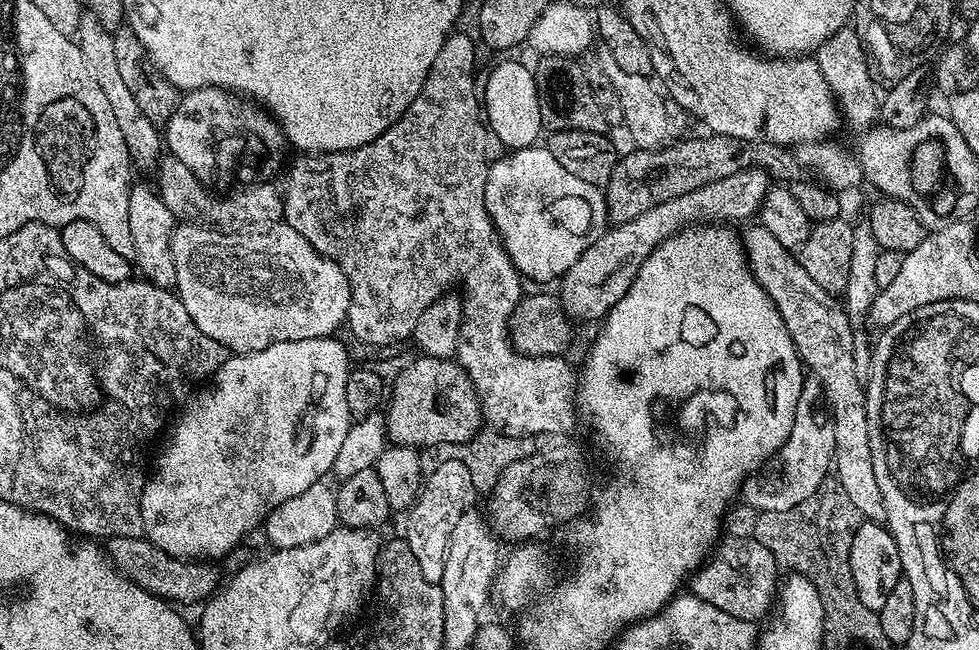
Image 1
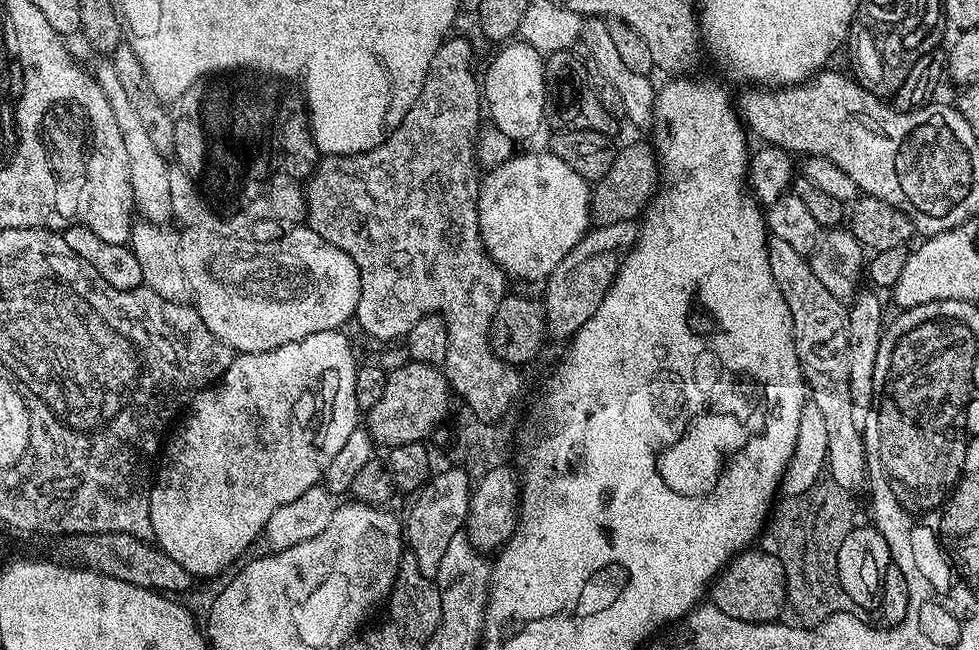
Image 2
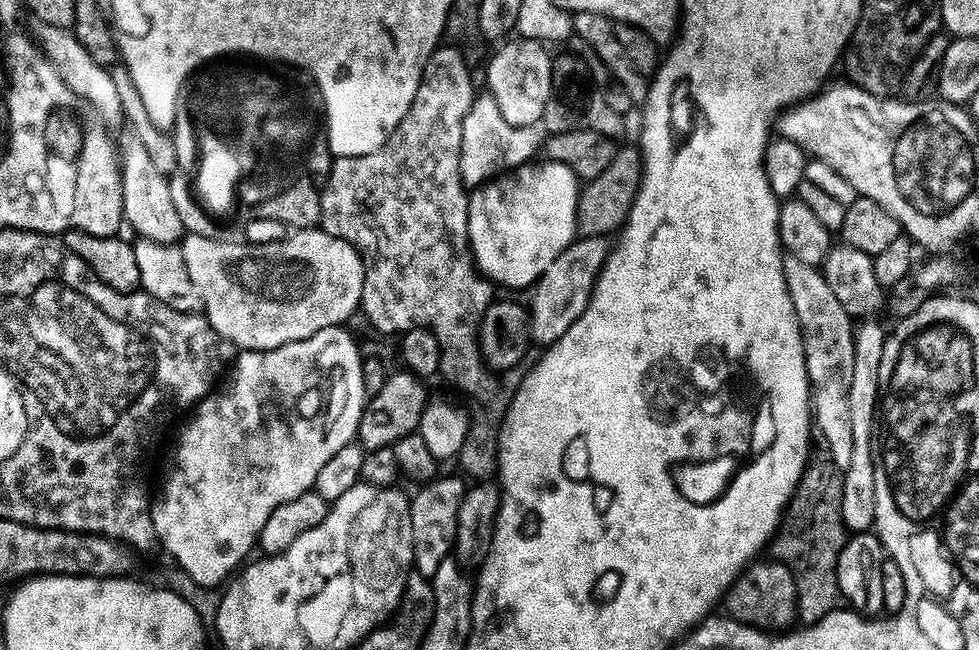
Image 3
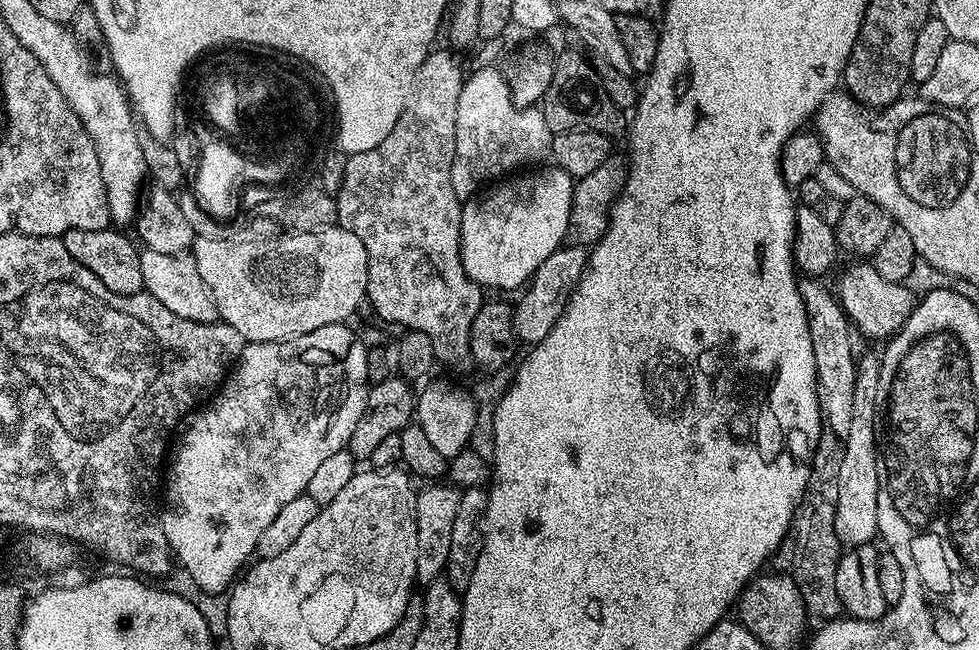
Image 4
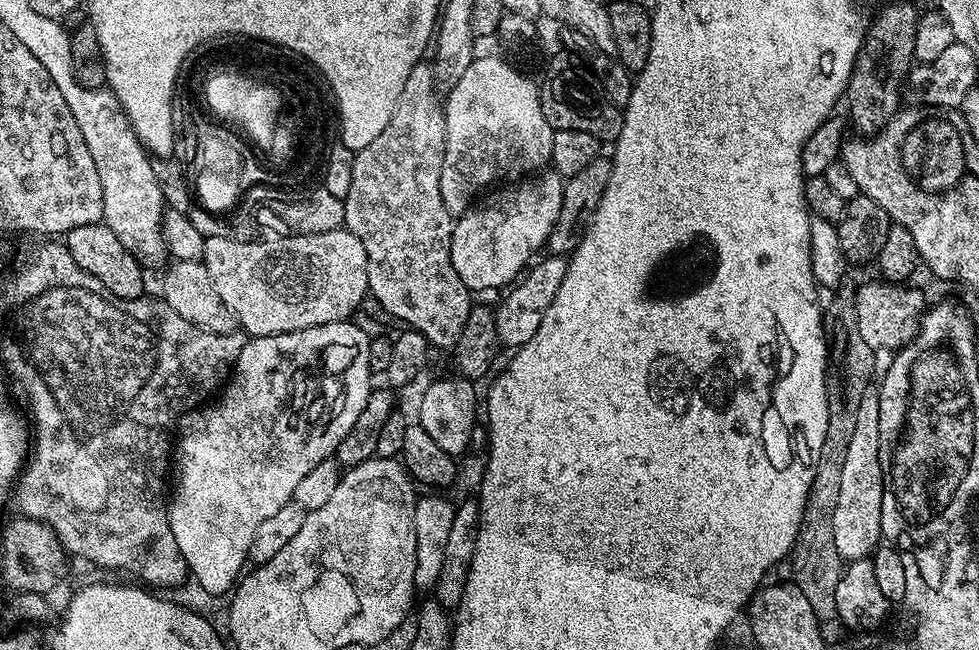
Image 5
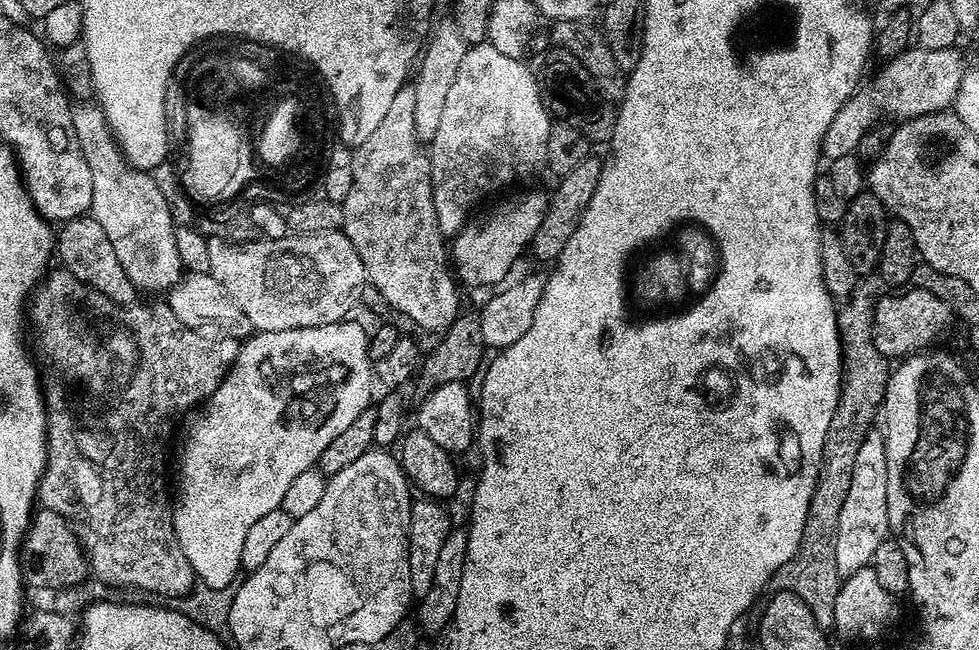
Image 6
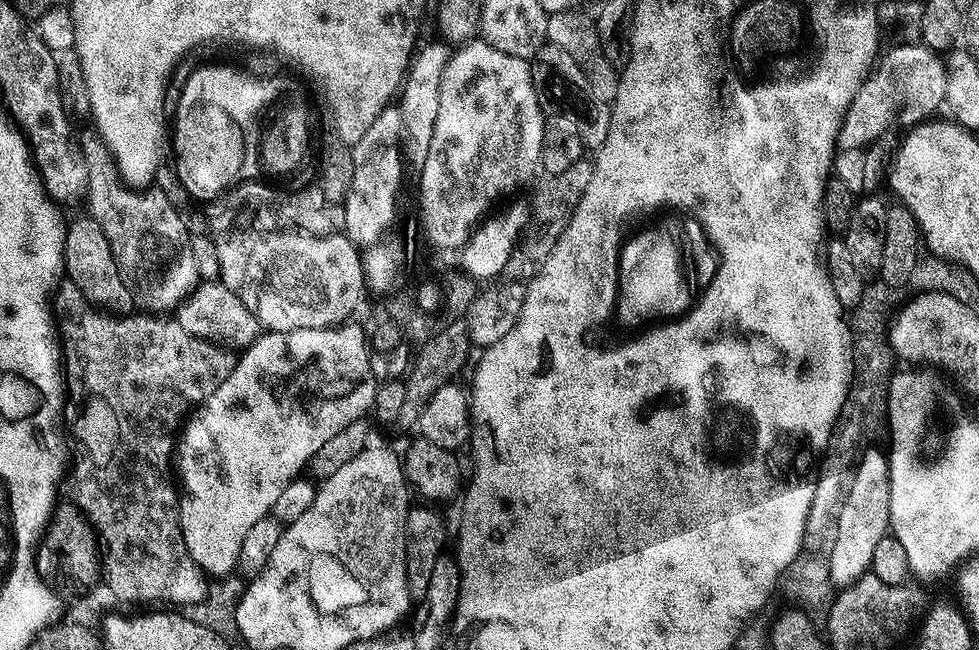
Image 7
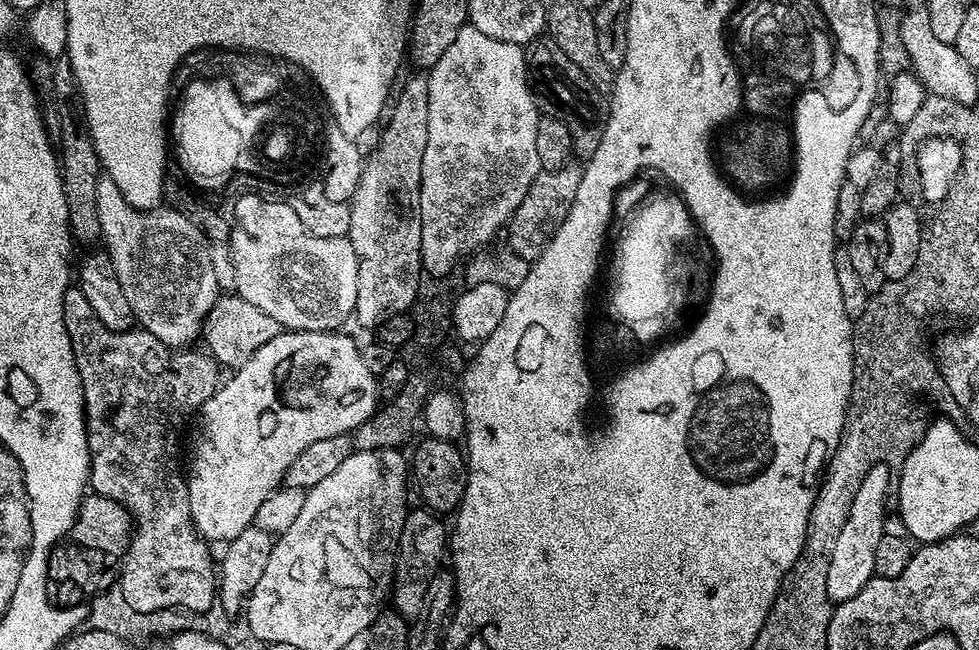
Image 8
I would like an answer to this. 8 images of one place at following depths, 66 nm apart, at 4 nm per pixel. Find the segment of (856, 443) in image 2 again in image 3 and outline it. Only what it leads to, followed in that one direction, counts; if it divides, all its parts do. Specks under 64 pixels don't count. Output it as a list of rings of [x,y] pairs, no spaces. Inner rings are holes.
[[[785,255],[784,277],[800,323],[814,424],[819,435],[821,432],[828,443],[825,445],[830,458],[836,463],[837,468],[843,470],[850,466],[850,456],[854,454],[854,434],[850,431],[850,374],[854,366],[854,320],[842,306],[842,302],[838,302],[834,290],[830,290],[830,282],[826,282],[823,271],[817,265],[807,264],[798,258]]]

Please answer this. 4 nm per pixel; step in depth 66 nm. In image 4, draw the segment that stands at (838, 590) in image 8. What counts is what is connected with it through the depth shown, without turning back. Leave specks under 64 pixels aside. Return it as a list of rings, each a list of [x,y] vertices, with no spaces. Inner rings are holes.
[[[868,352],[856,361],[854,378],[854,415],[850,430],[842,437],[844,457],[842,471],[838,473],[838,510],[834,530],[841,545],[870,544],[878,536],[878,462],[876,461],[876,425],[878,423],[878,382],[880,356]]]

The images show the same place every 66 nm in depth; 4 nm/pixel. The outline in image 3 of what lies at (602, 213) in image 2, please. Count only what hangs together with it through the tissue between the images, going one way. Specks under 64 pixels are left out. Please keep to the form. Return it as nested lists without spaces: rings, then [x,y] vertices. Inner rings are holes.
[[[617,147],[610,166],[598,174],[598,178],[587,181],[581,187],[578,206],[576,207],[576,230],[581,237],[611,237],[617,230],[624,227],[624,219],[630,214],[630,206],[638,194],[638,186],[644,177],[644,163],[640,157],[639,147]]]

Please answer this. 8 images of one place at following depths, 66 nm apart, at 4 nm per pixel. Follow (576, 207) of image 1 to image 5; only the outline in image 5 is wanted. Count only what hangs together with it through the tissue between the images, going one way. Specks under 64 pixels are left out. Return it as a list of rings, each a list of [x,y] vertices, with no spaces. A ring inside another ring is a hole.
[[[548,174],[497,187],[455,217],[450,238],[450,262],[458,278],[462,278],[473,293],[488,292],[503,284],[511,285],[533,263],[532,255],[547,245],[548,236],[562,210],[564,180],[555,174],[544,175]]]

